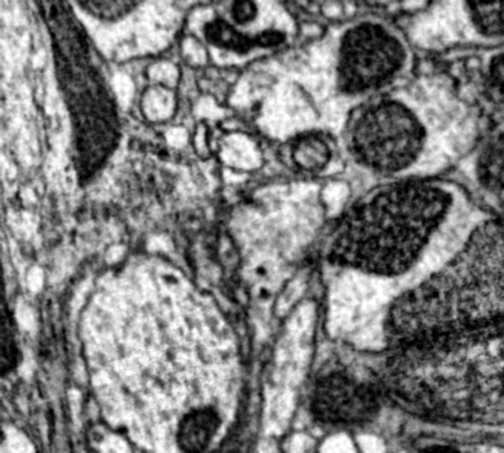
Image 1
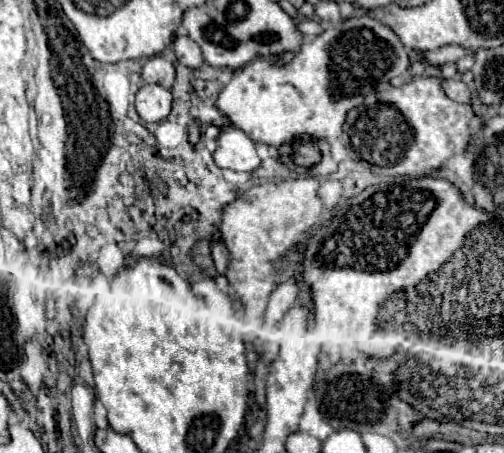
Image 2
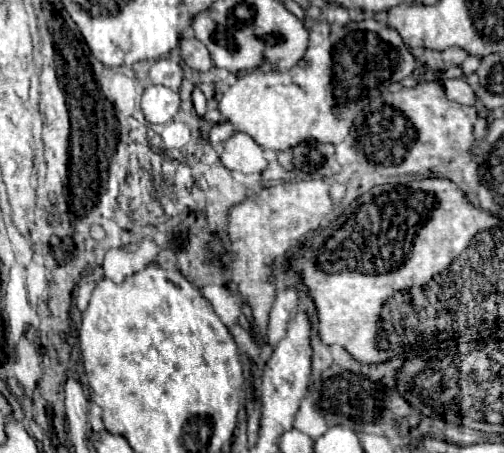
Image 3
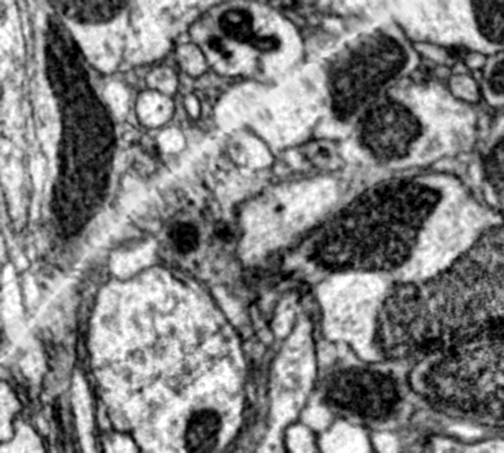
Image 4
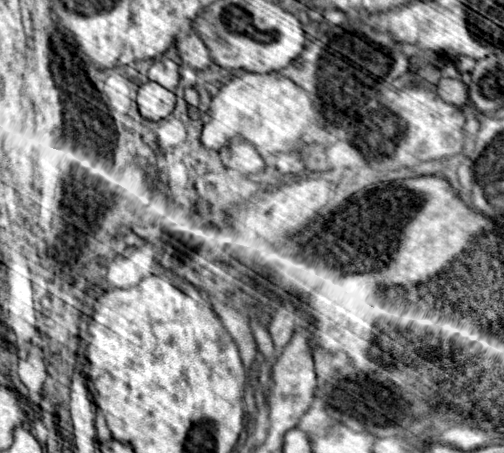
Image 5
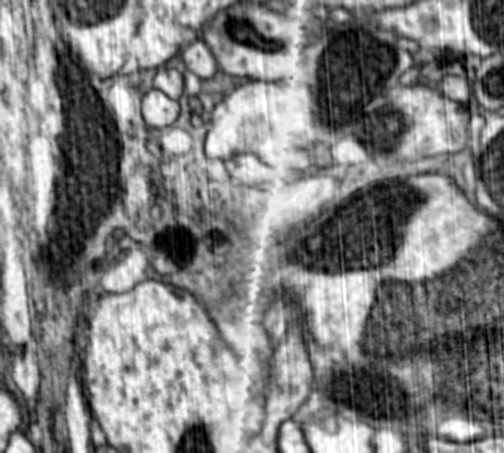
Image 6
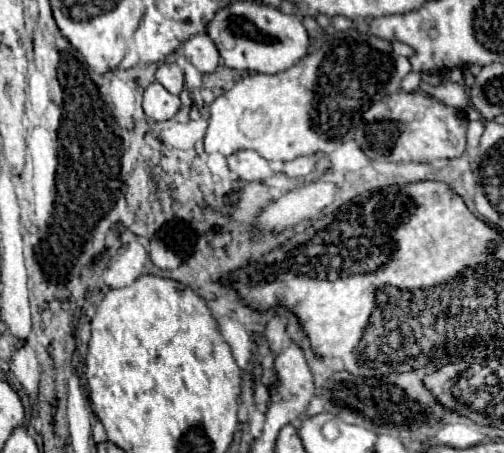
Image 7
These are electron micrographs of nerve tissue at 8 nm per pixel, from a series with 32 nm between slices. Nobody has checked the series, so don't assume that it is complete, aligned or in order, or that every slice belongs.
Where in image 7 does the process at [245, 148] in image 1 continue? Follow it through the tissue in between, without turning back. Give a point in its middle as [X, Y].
[249, 165]

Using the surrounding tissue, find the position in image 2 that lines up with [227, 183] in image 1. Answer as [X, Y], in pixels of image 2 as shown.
[221, 182]

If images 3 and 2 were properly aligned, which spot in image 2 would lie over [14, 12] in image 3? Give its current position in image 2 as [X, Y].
[8, 11]

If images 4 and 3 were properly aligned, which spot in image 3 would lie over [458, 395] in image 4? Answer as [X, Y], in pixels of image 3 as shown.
[452, 400]

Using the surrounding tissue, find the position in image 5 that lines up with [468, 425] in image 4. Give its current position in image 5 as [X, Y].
[467, 432]

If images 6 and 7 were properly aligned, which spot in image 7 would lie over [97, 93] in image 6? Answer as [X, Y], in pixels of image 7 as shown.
[98, 87]

